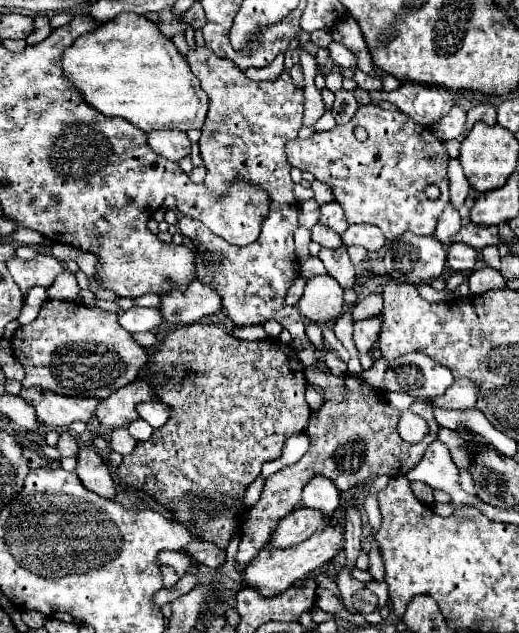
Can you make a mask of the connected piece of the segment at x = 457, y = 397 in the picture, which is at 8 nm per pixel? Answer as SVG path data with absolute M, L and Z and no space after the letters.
M458 378L454 380L454 384L446 390L446 394L442 394L440 398L434 398L432 404L436 408L474 408L476 406L476 394L478 388L466 380L466 378Z

